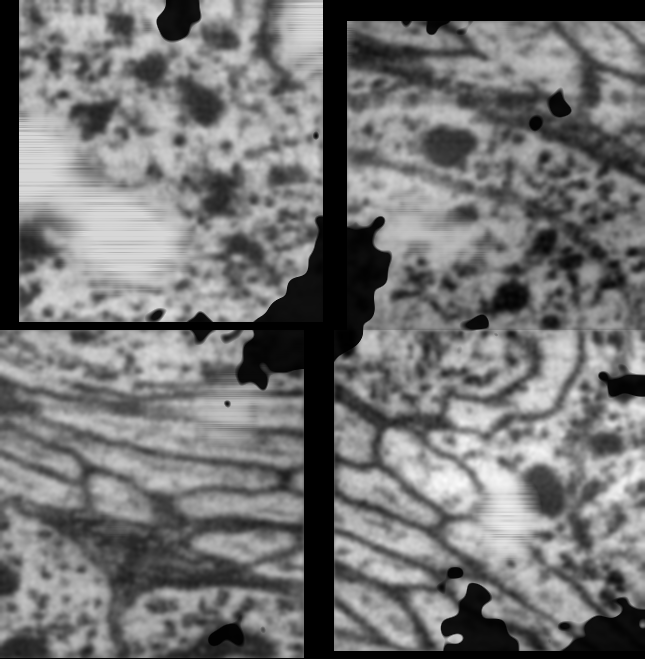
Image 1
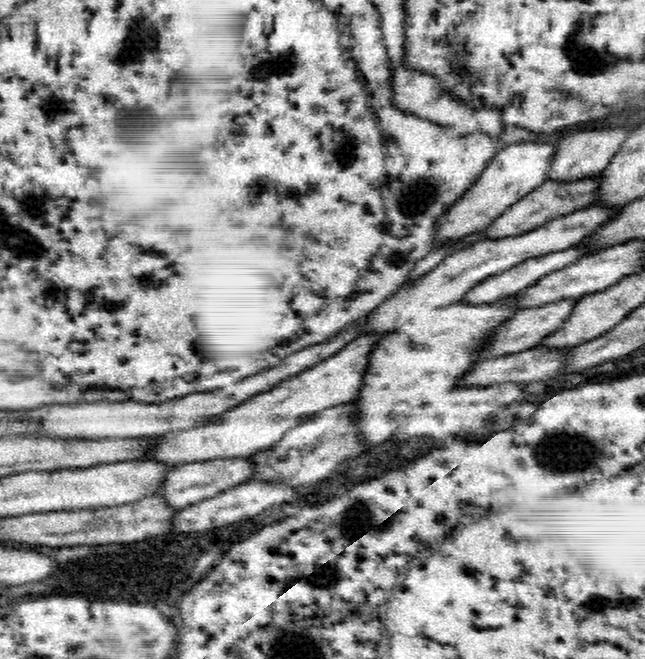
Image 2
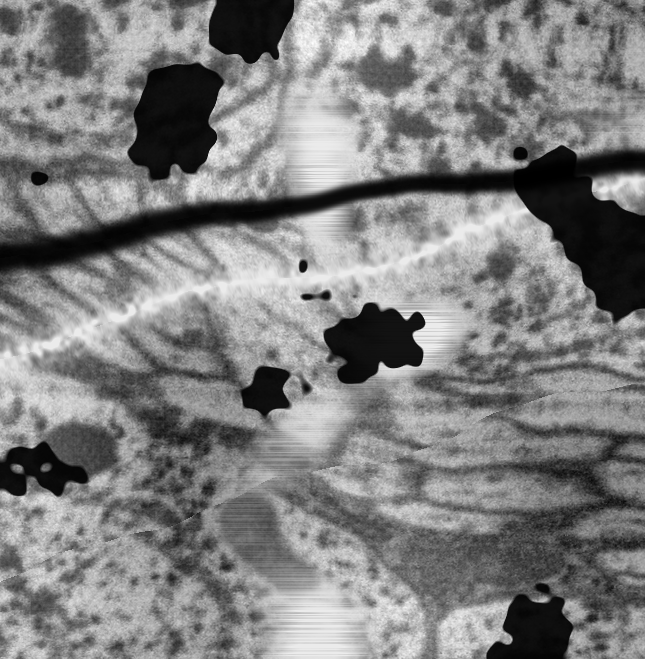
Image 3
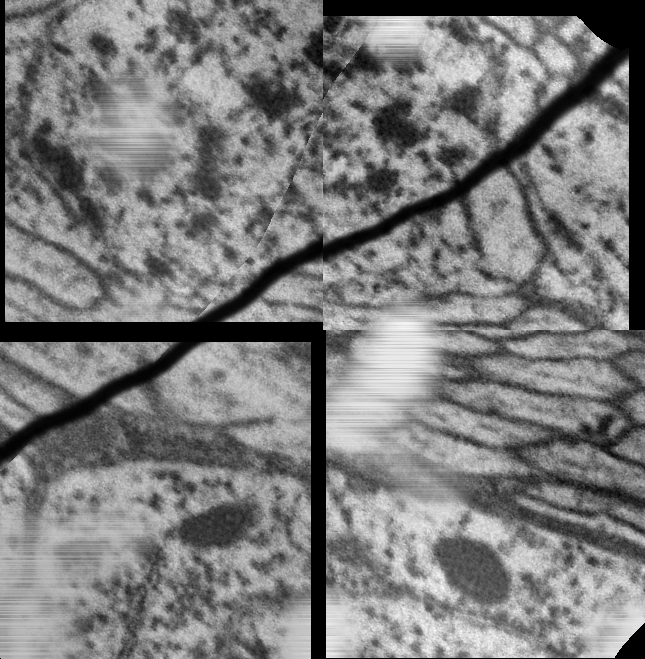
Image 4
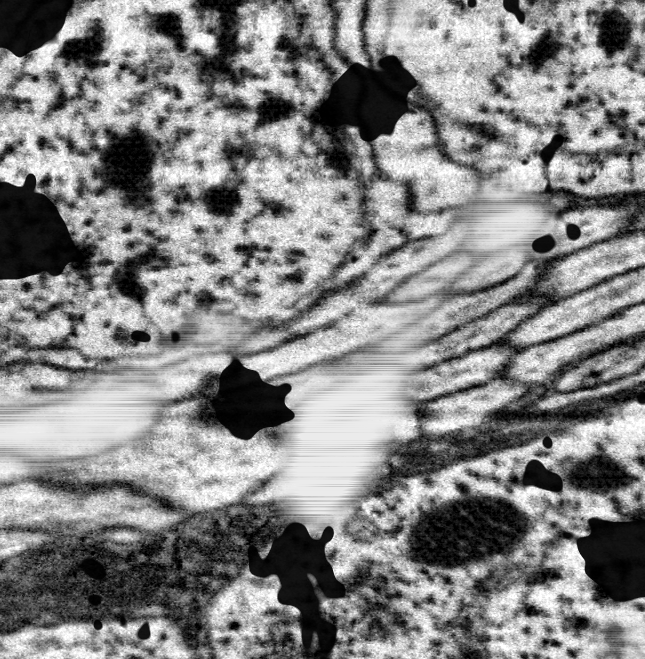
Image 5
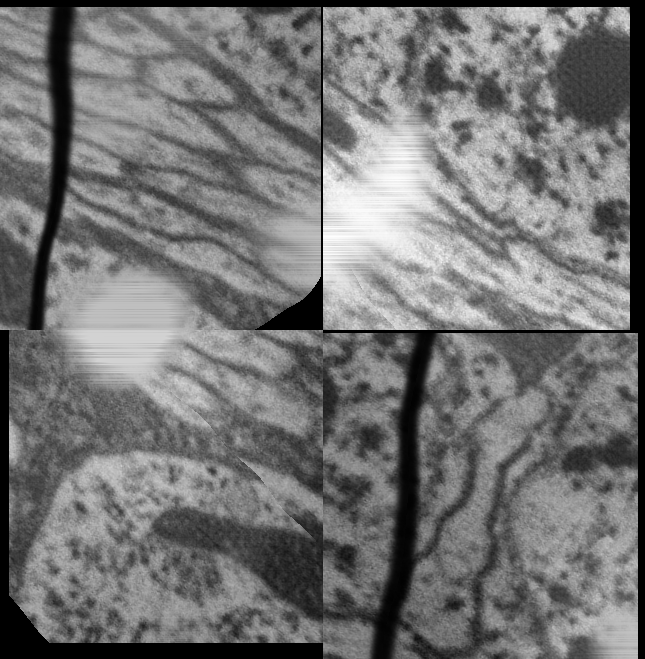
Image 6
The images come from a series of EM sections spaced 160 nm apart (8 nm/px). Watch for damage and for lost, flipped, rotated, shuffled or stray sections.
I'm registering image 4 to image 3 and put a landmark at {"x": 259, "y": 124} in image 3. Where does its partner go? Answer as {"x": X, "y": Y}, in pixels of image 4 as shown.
{"x": 497, "y": 181}

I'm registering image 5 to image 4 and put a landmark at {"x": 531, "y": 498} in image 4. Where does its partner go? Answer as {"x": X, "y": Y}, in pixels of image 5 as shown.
{"x": 595, "y": 381}

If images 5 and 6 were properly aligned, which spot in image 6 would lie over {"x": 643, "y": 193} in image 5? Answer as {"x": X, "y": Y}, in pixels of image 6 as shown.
{"x": 305, "y": 117}

